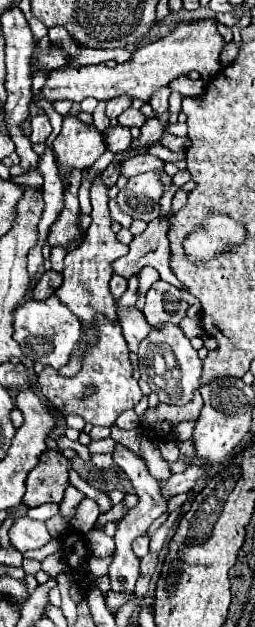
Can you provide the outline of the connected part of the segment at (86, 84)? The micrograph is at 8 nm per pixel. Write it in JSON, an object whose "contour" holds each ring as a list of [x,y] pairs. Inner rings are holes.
{"contour":[[[200,20],[192,24],[178,24],[174,32],[170,32],[166,38],[160,38],[156,42],[148,42],[142,48],[138,48],[128,62],[116,64],[114,68],[106,64],[94,64],[94,66],[64,66],[60,70],[50,70],[46,74],[46,84],[40,90],[38,98],[48,100],[50,104],[58,100],[72,100],[82,102],[88,96],[94,96],[96,100],[112,100],[116,96],[130,96],[138,98],[142,102],[148,102],[148,98],[168,86],[174,78],[186,76],[188,72],[196,70],[204,82],[210,82],[214,74],[220,72],[218,56],[224,48],[224,38],[216,30],[216,20]]]}

